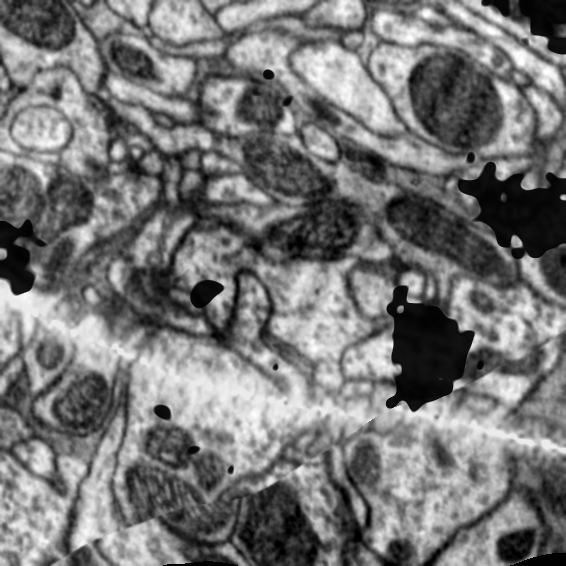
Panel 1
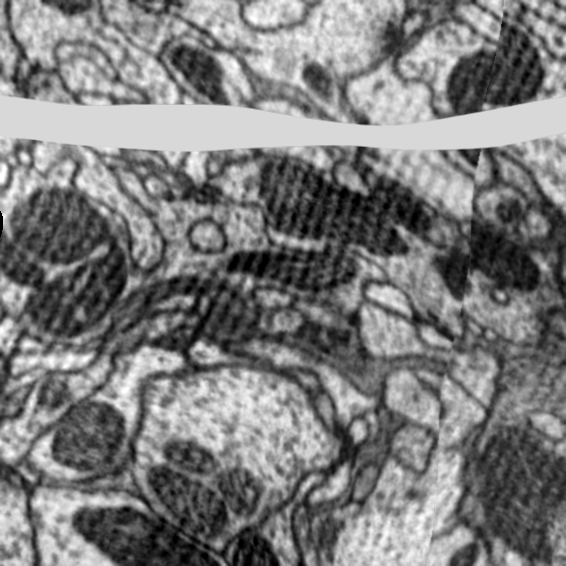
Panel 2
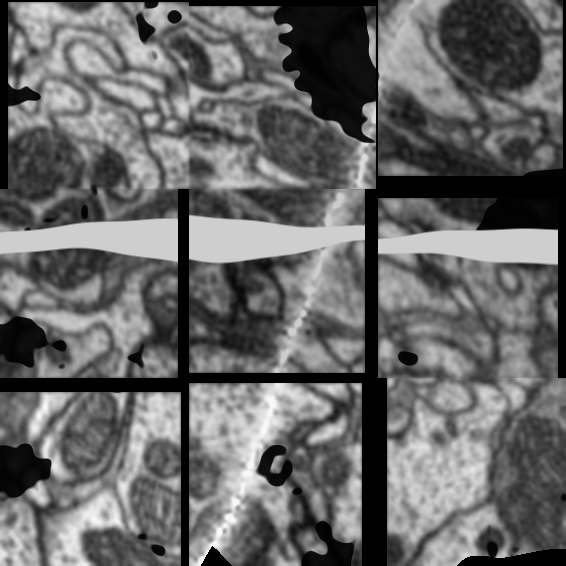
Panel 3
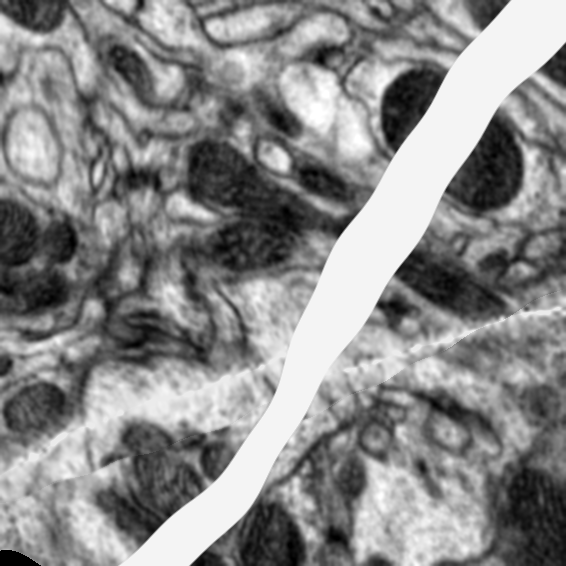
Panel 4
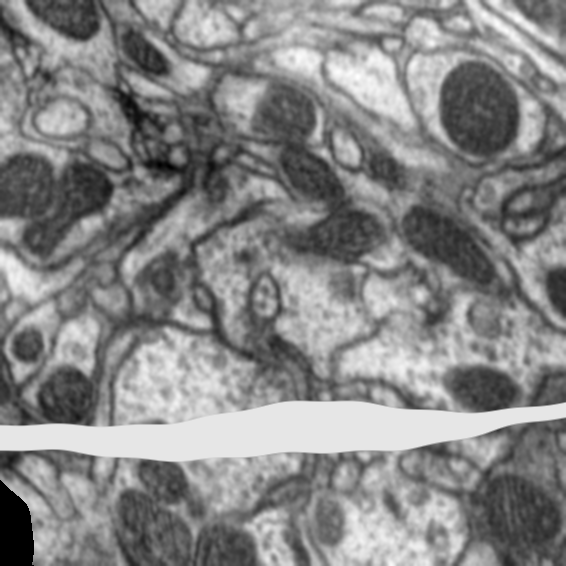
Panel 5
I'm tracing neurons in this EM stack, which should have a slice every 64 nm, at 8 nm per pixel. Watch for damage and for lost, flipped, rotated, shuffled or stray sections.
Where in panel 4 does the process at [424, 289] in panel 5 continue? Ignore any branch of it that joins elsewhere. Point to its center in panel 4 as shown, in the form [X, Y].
[406, 326]

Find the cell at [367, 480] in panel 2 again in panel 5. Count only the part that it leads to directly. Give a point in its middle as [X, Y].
[346, 478]

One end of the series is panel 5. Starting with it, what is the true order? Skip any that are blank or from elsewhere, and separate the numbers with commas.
5, 1, 4, 3, 2

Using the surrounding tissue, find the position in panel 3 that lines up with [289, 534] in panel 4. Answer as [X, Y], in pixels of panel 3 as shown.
[259, 515]

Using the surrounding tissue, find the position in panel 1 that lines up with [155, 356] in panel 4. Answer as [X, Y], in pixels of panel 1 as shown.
[169, 333]

